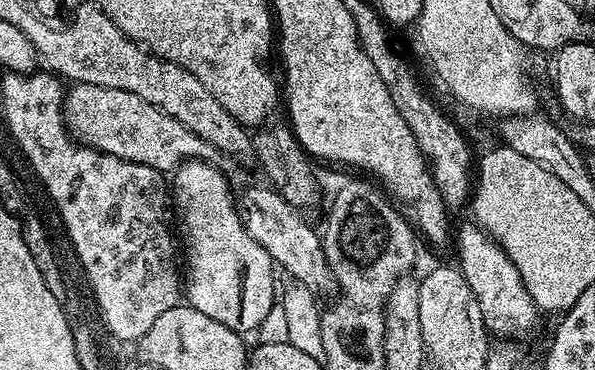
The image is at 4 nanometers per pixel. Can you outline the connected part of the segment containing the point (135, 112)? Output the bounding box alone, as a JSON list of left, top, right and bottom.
[62,84,220,173]

